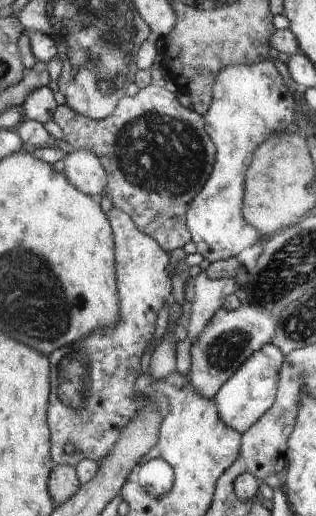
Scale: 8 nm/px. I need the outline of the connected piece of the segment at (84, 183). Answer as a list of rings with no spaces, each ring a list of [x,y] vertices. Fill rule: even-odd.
[[[72,149],[62,161],[65,165],[62,173],[71,185],[97,200],[103,195],[107,188],[108,174],[106,167],[91,150]]]

